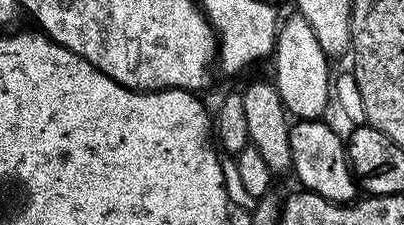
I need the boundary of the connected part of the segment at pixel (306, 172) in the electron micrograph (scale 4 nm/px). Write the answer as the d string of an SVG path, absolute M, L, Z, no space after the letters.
M297 119L289 126L291 139L292 176L301 180L300 188L310 193L318 193L323 199L337 205L352 202L359 193L359 182L349 165L346 142L325 122L325 119Z

